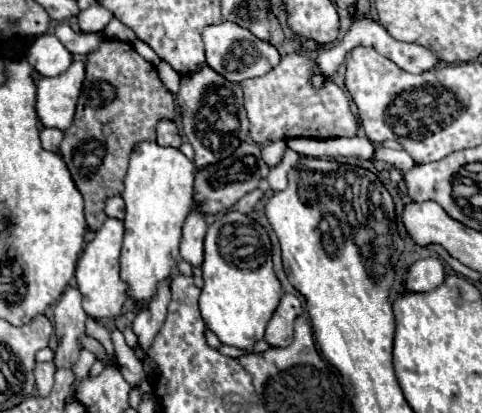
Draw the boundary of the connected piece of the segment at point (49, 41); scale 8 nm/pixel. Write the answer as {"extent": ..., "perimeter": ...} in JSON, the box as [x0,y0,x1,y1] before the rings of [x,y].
{"extent":[26,33,72,77],"perimeter":[[[44,33],[36,37],[34,45],[30,45],[26,59],[42,77],[56,77],[68,69],[72,53],[58,41],[56,35]]]}

